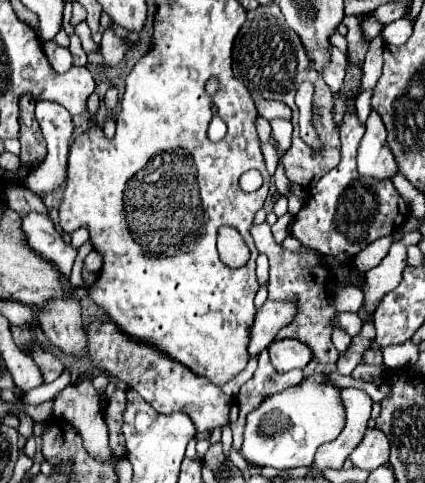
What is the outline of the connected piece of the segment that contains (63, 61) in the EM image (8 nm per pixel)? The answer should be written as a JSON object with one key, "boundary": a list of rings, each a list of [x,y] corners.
{"boundary":[[[55,40],[45,42],[43,50],[45,50],[45,54],[47,54],[49,62],[53,62],[53,66],[55,66],[55,70],[57,70],[57,72],[65,72],[65,70],[69,70],[69,66],[73,64],[73,56],[71,56],[69,48],[59,46]]]}

